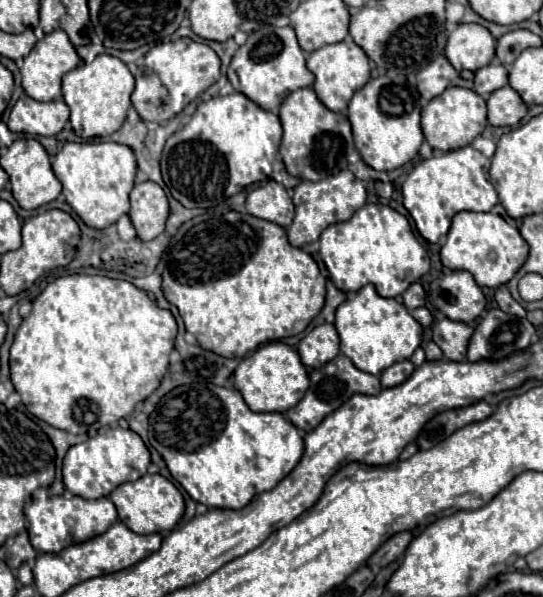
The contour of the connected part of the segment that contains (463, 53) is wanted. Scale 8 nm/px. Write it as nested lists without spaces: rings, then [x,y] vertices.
[[[460,24],[448,34],[446,58],[456,70],[478,70],[494,58],[494,36],[478,24]]]

